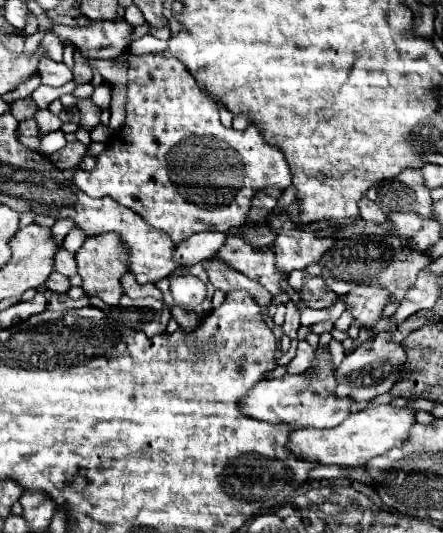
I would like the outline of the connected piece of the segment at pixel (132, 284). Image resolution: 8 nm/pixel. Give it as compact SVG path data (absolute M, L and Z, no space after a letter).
M125 273L125 275L121 277L121 285L123 285L123 293L129 295L131 299L137 299L137 297L155 297L155 299L159 299L159 301L163 299L163 297L161 297L161 291L159 291L153 283L139 285L131 273Z

